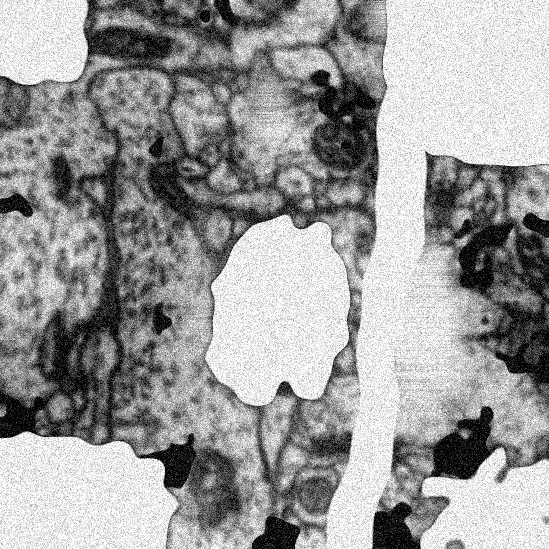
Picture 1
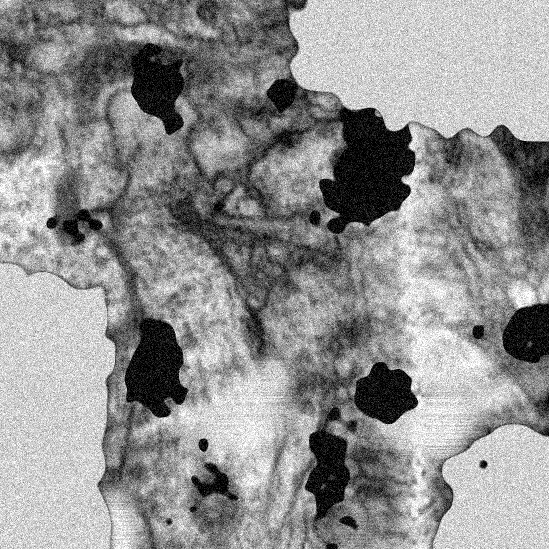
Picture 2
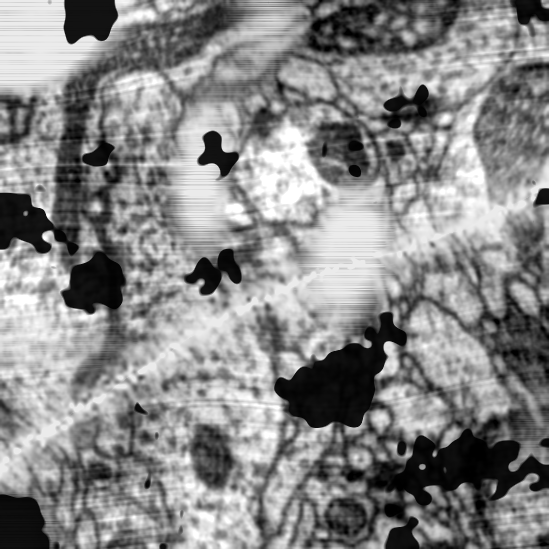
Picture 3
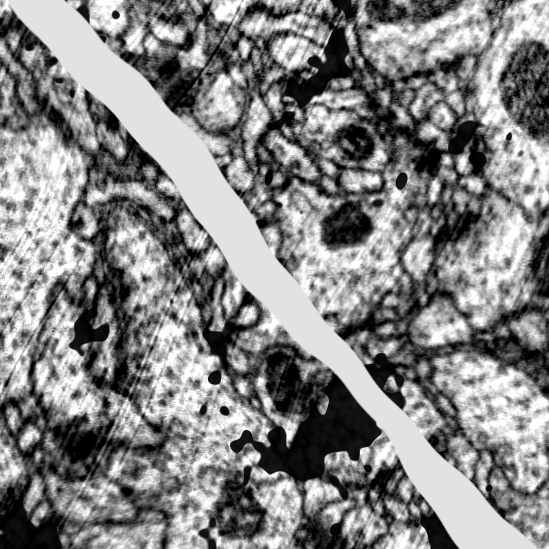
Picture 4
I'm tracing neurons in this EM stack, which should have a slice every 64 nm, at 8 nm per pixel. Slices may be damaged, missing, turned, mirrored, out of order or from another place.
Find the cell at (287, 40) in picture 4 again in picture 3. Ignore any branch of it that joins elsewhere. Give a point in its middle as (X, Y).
(307, 76)

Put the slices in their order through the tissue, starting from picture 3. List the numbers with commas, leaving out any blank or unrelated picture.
3, 2, 1, 4

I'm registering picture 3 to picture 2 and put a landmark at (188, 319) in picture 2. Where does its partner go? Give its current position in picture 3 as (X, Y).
(165, 331)

